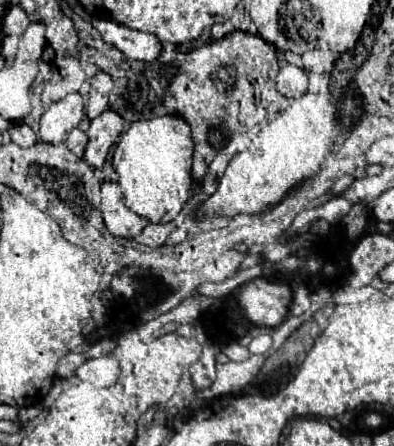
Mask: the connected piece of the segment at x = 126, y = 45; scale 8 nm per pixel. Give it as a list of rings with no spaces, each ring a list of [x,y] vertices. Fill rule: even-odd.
[[[93,21],[93,27],[105,43],[113,45],[127,59],[151,63],[161,53],[159,41],[149,33],[139,33],[113,21]]]

